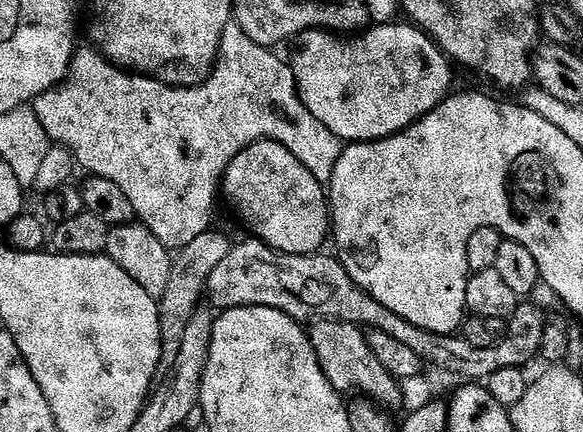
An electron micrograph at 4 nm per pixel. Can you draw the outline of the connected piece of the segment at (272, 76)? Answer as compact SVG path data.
M232 22L225 26L225 34L219 47L219 63L215 65L215 71L211 73L211 77L204 84L198 84L192 88L174 88L168 84L157 82L148 76L140 76L126 71L120 68L118 64L111 63L98 48L94 46L86 47L80 47L76 51L71 60L71 69L67 71L65 79L56 88L49 89L48 92L35 99L33 107L37 118L41 118L41 126L45 126L45 134L49 139L58 147L68 148L73 154L76 165L82 171L84 168L84 173L109 178L109 182L121 186L121 191L128 196L129 202L133 206L138 223L144 224L149 230L153 230L153 234L157 234L157 238L161 238L161 242L169 250L178 250L189 246L189 242L195 241L199 235L209 231L212 227L211 211L215 208L215 199L220 199L221 181L223 175L227 173L229 162L233 162L233 158L237 158L237 154L251 144L256 144L262 140L277 142L281 146L285 146L285 150L289 150L289 154L293 154L293 158L297 158L297 162L301 162L301 166L305 166L305 170L309 170L309 174L313 174L313 178L324 182L330 182L333 178L333 170L337 170L337 158L341 158L345 147L344 141L339 140L337 134L333 134L333 130L329 130L329 126L317 122L317 118L313 118L313 114L309 114L309 110L303 105L299 97L299 91L295 85L295 75L290 63L284 57L282 60L278 56L280 54L278 51L257 46L257 42L253 42L249 38L249 34L245 34L245 30L241 30L239 24Z

